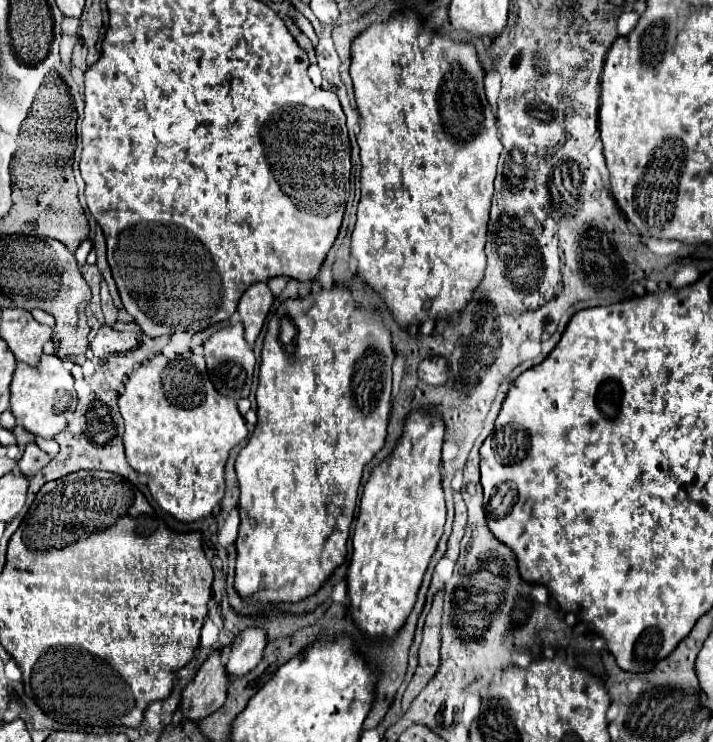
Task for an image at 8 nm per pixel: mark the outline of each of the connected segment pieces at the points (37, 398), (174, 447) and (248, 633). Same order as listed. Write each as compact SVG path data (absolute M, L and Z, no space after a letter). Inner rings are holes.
M42 354L38 366L28 366L24 362L16 364L10 384L10 412L14 414L16 422L22 424L28 432L42 438L54 438L72 420L78 398L70 368L72 362L62 360L56 354Z
M156 354L132 372L124 394L118 398L118 408L126 426L126 460L138 474L148 476L148 488L160 508L182 522L194 522L208 516L224 496L224 466L228 454L248 436L248 428L236 402L226 400L226 396L216 392L214 384L210 384L204 358L184 354L170 360L164 354Z
M264 628L244 630L232 642L228 662L226 662L228 674L236 678L236 676L244 676L246 672L250 672L262 660L262 652L266 644L268 644L268 636Z

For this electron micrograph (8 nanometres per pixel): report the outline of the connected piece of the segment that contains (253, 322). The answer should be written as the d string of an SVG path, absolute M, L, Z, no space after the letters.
M256 282L242 294L238 304L238 314L246 328L246 342L250 346L254 346L254 340L260 334L272 302L274 294L270 292L266 282Z

